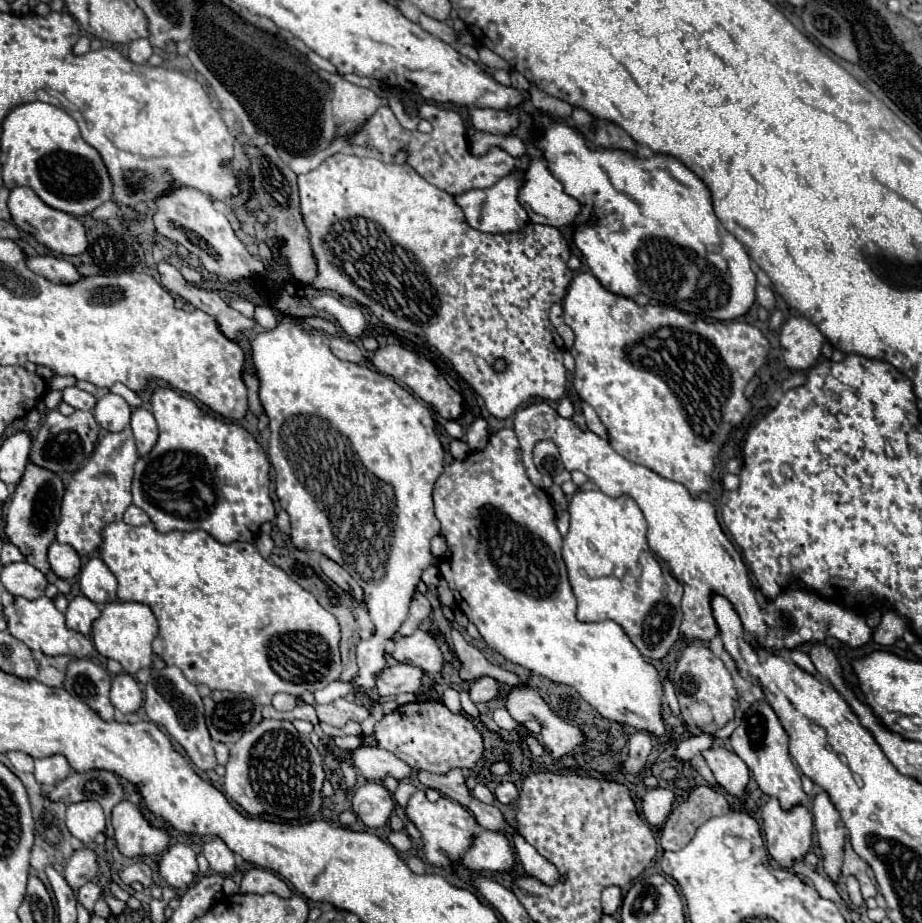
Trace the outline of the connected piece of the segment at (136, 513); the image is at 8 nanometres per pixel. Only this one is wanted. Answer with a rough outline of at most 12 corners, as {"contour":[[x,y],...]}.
{"contour":[[137,505],[125,511],[123,521],[129,525],[149,523],[149,515]]}

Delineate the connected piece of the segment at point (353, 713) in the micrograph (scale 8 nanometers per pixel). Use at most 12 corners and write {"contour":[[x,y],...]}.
{"contour":[[337,699],[317,705],[319,721],[345,727],[363,721],[369,709],[361,703]]}

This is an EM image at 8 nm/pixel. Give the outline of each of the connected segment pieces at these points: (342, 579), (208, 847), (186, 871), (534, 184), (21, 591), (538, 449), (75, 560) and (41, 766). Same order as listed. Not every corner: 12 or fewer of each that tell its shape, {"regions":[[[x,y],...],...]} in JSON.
{"regions":[[[321,557],[325,575],[363,603],[361,585],[335,561]],[[221,839],[207,841],[203,855],[213,873],[235,871],[235,855]],[[175,843],[157,859],[173,889],[189,887],[199,873],[195,851]],[[531,161],[519,203],[533,223],[565,227],[581,203],[539,161]],[[9,563],[1,581],[11,595],[37,599],[47,579],[29,563]],[[539,441],[533,449],[535,467],[549,477],[565,469],[553,441]],[[57,541],[49,547],[49,563],[61,579],[81,569],[77,551]],[[63,755],[35,759],[33,775],[43,787],[57,785],[71,767]]]}

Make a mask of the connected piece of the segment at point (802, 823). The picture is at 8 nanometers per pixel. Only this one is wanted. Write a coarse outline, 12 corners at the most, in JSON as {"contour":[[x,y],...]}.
{"contour":[[771,797],[761,817],[771,857],[805,861],[813,817]]}

